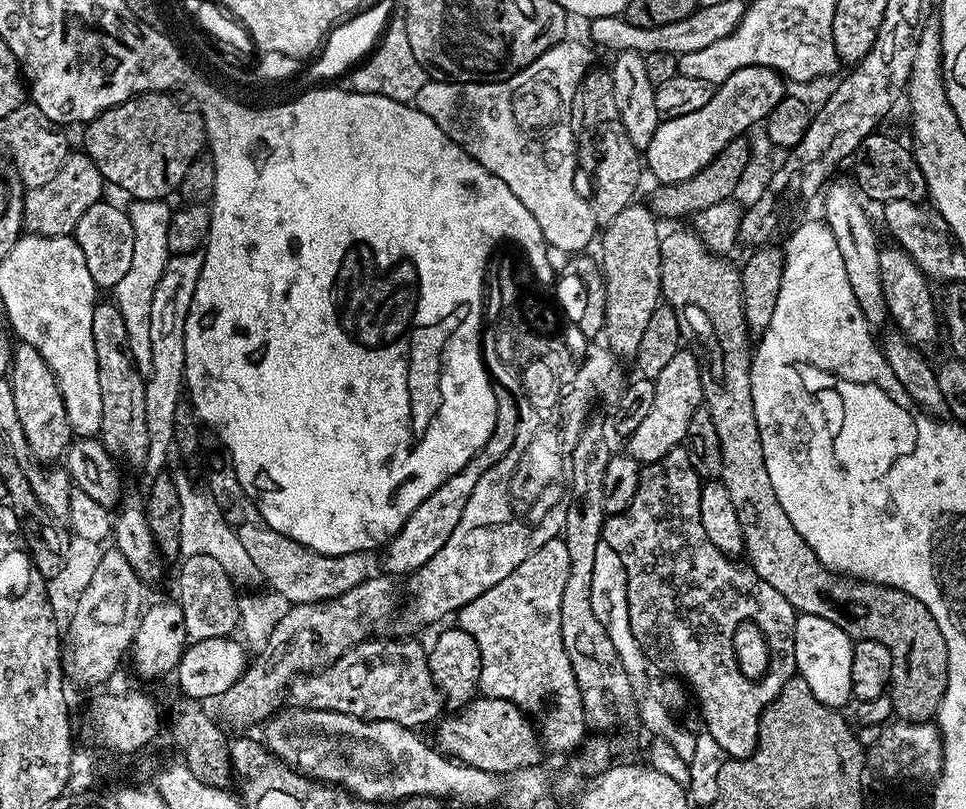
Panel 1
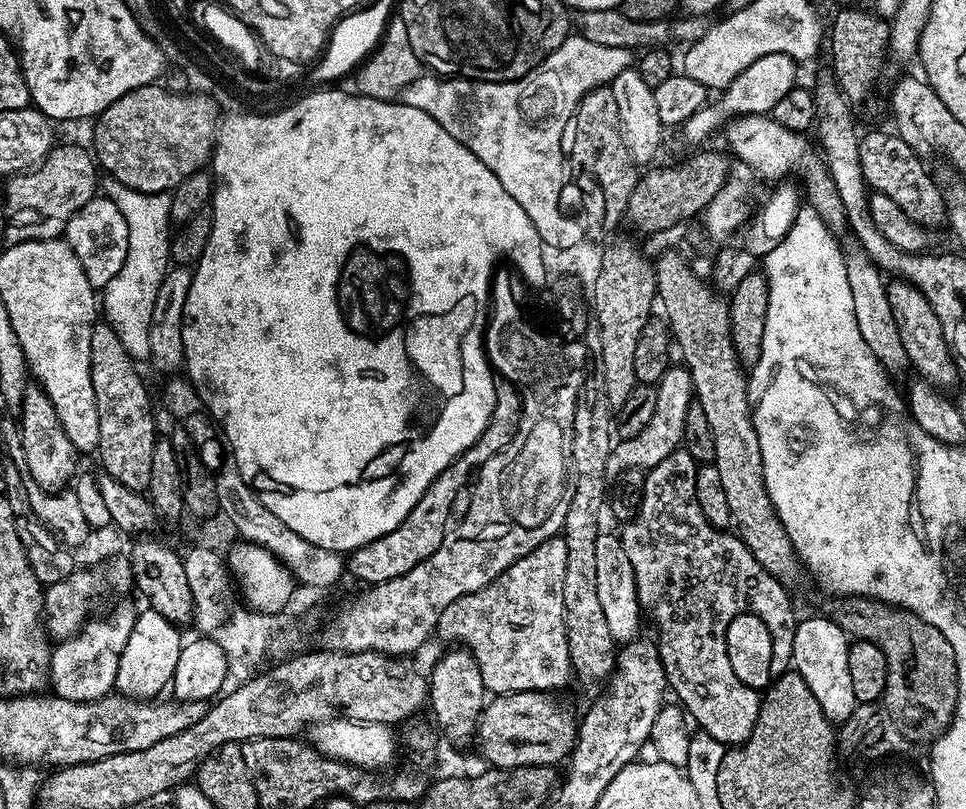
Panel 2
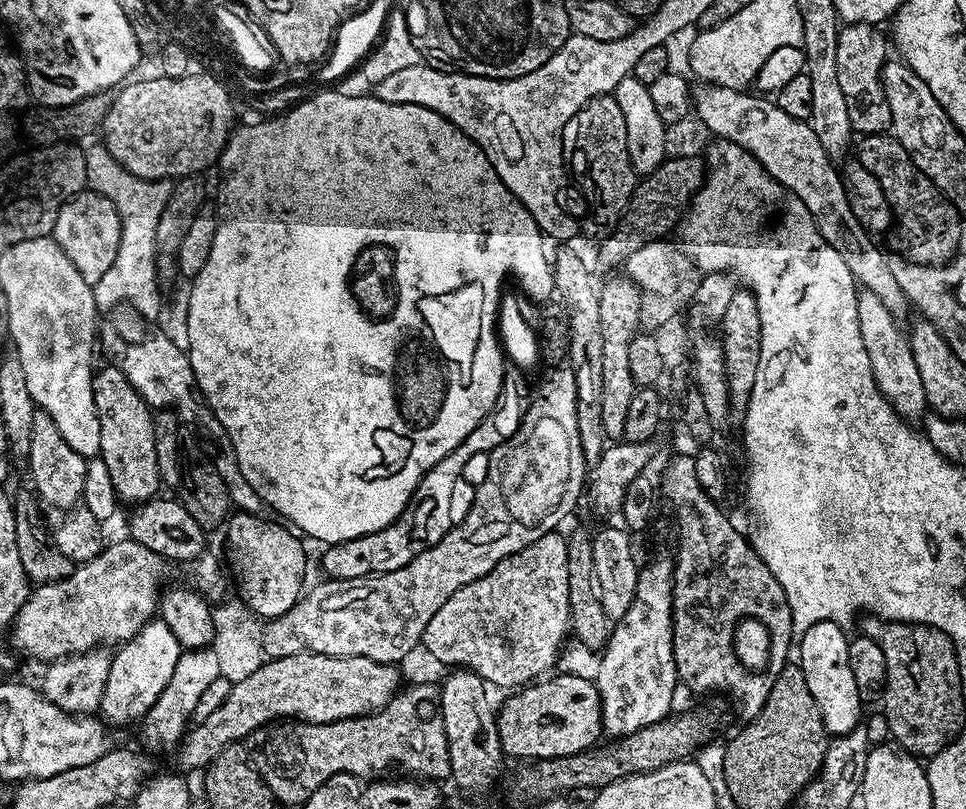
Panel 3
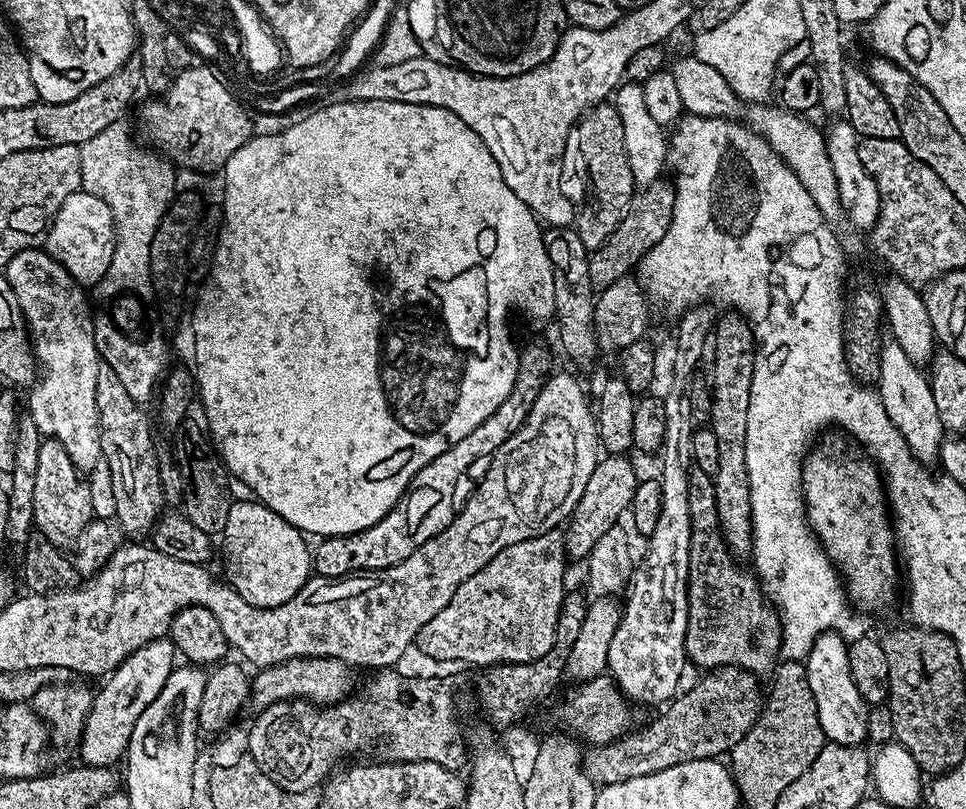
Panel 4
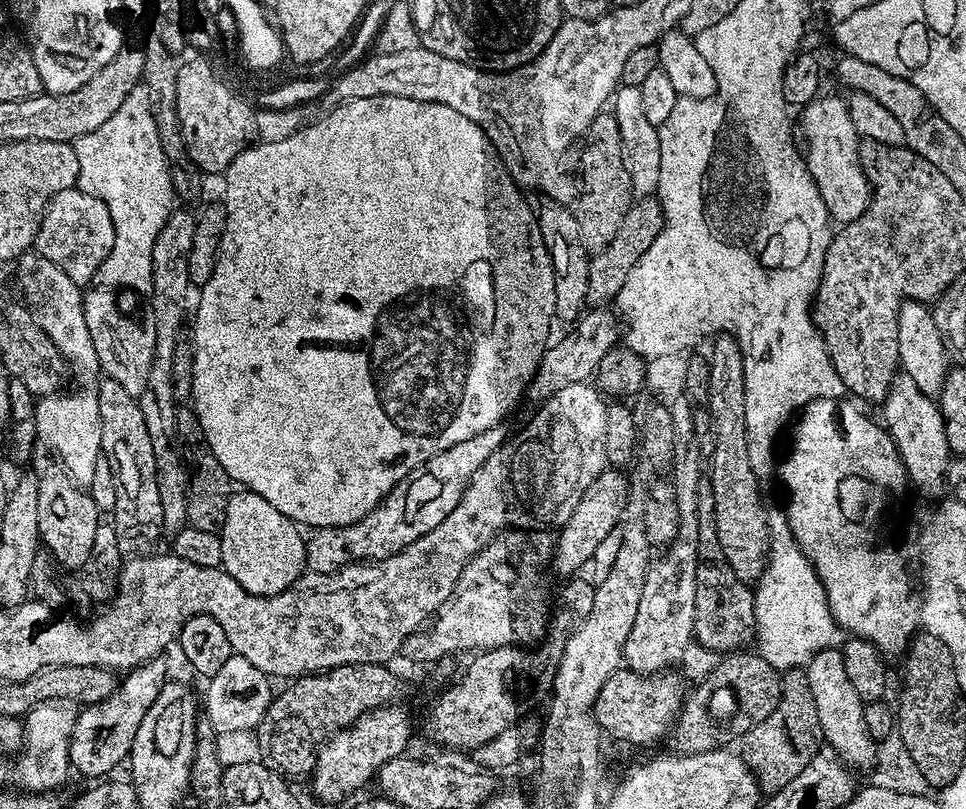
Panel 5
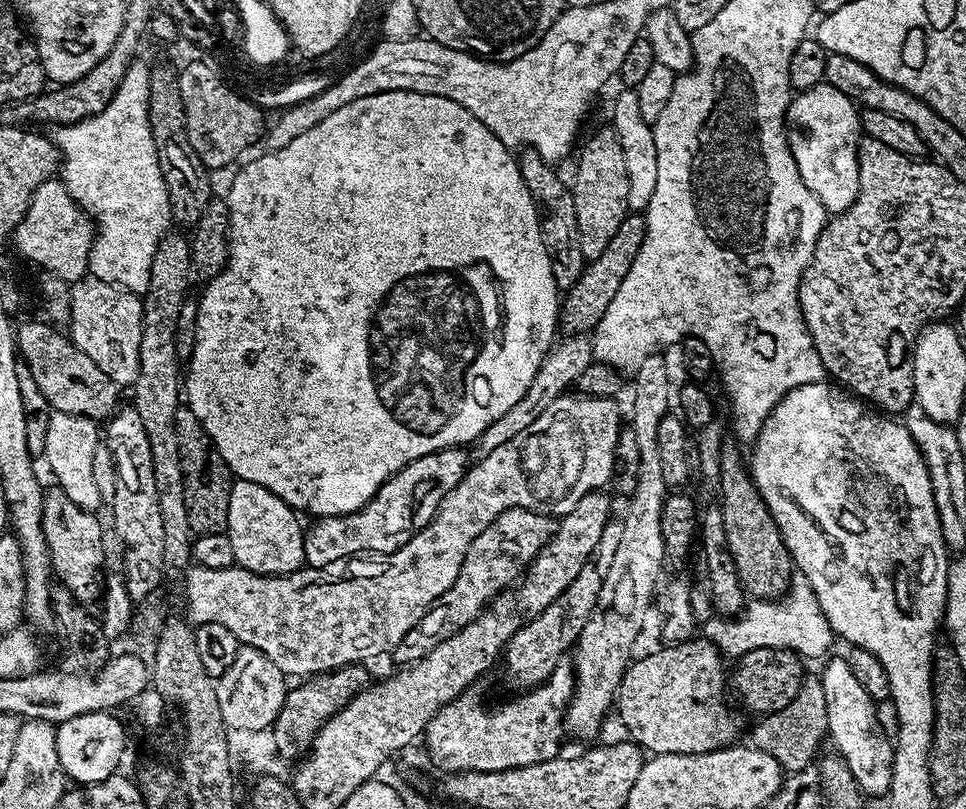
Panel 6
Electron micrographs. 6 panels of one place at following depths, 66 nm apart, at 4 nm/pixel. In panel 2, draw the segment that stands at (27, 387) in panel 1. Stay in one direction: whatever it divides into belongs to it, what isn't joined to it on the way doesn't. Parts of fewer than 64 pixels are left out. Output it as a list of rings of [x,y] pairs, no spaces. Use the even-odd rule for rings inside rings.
[[[29,386],[26,390],[22,398],[22,406],[18,409],[18,427],[26,458],[27,479],[38,482],[38,486],[46,492],[67,489],[78,472],[76,469],[78,453],[74,442],[66,438],[66,430],[62,430],[58,410],[54,410],[54,402],[50,402],[43,388]]]

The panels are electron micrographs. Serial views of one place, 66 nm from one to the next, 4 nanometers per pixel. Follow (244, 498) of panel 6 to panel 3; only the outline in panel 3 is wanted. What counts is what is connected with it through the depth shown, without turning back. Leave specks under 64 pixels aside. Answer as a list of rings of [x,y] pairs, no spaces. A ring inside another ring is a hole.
[[[237,511],[235,515],[228,524],[226,564],[231,575],[232,572],[236,575],[236,588],[244,599],[243,607],[263,618],[286,614],[286,610],[294,607],[305,591],[304,571],[308,568],[308,560],[304,557],[303,546],[283,523],[270,524],[262,520],[263,517],[247,512]]]

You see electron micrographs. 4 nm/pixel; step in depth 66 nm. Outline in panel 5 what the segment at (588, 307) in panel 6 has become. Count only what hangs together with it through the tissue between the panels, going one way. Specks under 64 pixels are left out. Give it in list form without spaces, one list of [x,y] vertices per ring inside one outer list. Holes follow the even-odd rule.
[[[640,198],[637,199],[626,210],[626,218],[618,225],[618,231],[614,238],[610,238],[610,246],[606,250],[595,253],[588,262],[588,297],[587,303],[592,306],[604,306],[609,303],[622,290],[630,270],[634,270],[634,262],[658,238],[661,229],[664,228],[664,211],[660,209],[659,199]]]

